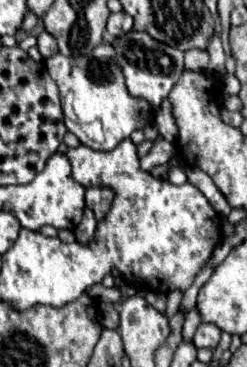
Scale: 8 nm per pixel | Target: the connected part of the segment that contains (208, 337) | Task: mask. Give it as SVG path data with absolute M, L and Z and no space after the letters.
M200 323L192 341L194 341L196 347L216 349L216 345L220 341L220 327L214 325L214 323Z

